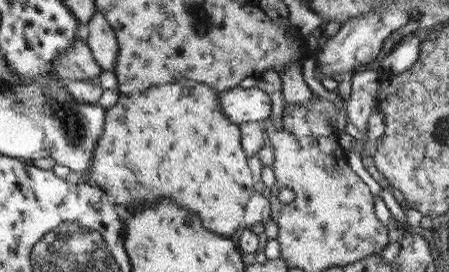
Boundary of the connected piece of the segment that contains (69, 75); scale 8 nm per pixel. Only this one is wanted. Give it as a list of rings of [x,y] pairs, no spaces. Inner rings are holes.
[[[75,41],[69,51],[61,53],[53,61],[53,75],[63,78],[67,82],[70,80],[93,81],[97,84],[97,79],[101,75],[102,67],[93,57],[86,41]]]

